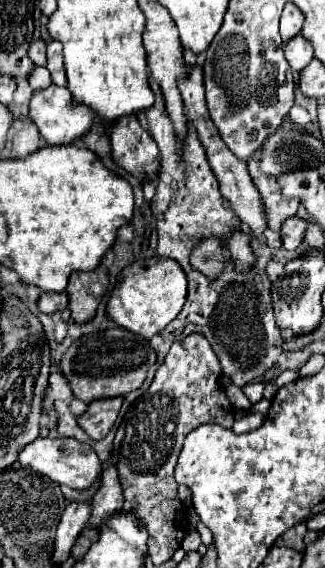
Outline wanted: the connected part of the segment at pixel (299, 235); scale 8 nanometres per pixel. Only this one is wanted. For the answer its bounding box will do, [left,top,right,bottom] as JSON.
[281,216,309,250]

